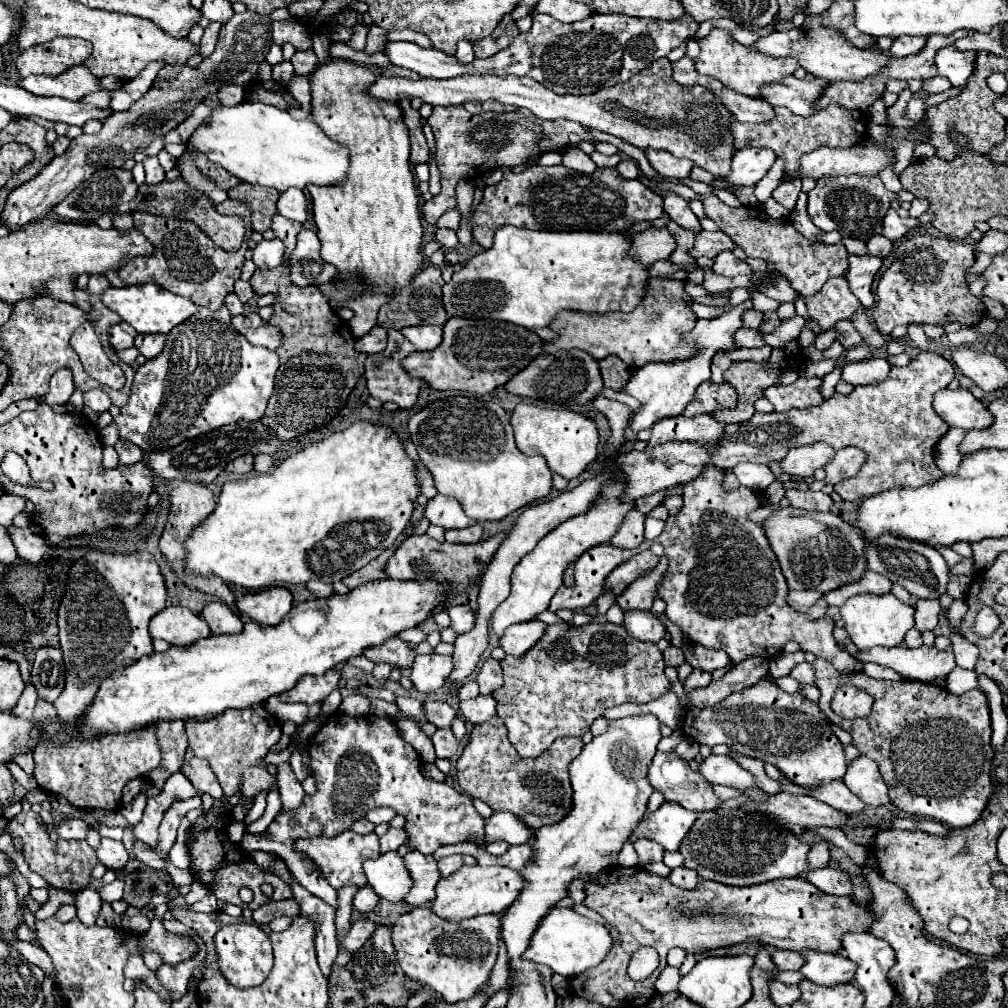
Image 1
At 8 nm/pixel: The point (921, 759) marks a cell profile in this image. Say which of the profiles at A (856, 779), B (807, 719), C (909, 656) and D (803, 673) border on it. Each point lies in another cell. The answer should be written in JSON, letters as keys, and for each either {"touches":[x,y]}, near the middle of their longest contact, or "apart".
{"A":{"touches":[881,776]},"B":{"touches":[824,712]},"C":{"touches":[919,680]},"D":{"touches":[814,672]}}

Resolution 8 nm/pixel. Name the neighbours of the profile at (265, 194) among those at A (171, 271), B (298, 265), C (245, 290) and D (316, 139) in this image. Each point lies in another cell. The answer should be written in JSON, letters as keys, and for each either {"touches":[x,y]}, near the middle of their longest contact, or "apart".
{"A":{"touches":[250,220]},"B":"apart","C":"apart","D":{"touches":[263,185]}}

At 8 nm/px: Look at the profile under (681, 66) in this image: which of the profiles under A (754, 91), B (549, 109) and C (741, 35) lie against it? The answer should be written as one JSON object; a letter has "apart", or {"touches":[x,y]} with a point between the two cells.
{"A":{"touches":[707,74]},"B":{"touches":[686,85]},"C":"apart"}

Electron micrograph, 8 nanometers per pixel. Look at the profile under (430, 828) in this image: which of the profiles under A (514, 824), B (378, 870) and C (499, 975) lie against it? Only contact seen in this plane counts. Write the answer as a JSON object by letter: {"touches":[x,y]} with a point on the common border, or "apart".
{"A":{"touches":[482,829]},"B":"apart","C":"apart"}

